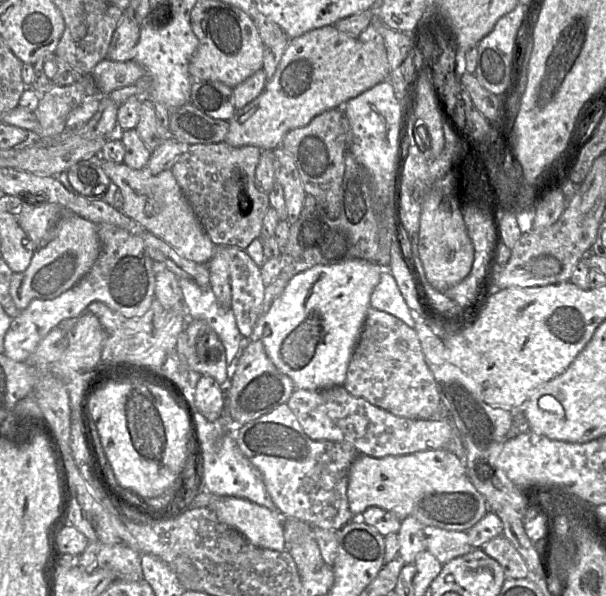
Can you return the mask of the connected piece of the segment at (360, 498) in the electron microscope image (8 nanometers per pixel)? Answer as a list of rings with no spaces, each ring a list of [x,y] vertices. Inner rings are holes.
[[[447,449],[425,450],[383,458],[359,454],[349,470],[347,499],[353,519],[360,518],[368,507],[377,506],[392,512],[400,521],[412,516],[424,526],[434,526],[449,531],[467,531],[489,511],[485,497],[479,493],[467,476],[464,461]]]

